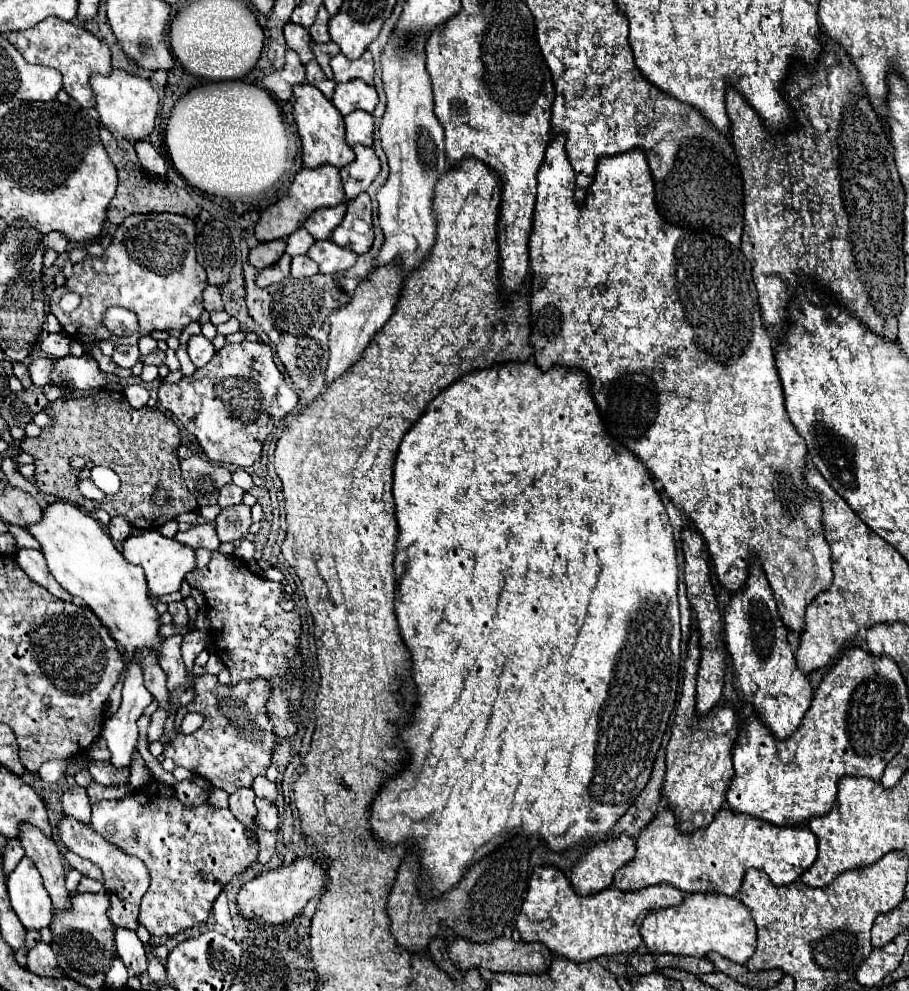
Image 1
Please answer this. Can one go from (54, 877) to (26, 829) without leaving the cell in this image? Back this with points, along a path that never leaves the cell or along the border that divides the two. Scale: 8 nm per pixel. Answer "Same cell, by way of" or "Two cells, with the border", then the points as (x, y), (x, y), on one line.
Same cell, by way of (42, 855)

